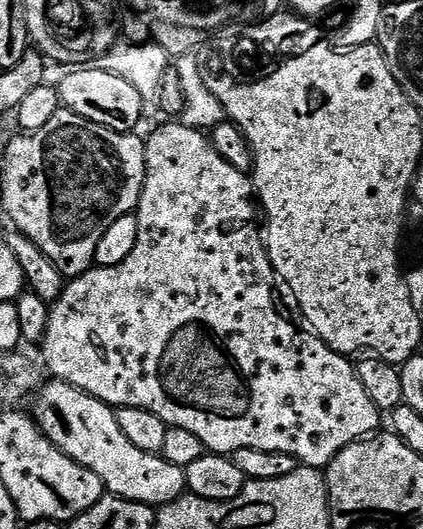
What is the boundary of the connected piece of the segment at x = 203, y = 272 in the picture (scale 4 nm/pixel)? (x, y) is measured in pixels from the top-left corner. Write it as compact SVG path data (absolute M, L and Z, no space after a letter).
M182 121L167 123L164 127L157 128L151 136L146 136L145 142L147 176L137 208L137 245L133 245L133 253L129 253L129 257L125 257L121 265L92 266L90 271L68 282L61 297L51 307L49 329L41 344L43 359L47 362L48 369L55 374L52 376L58 382L73 385L111 407L149 409L149 413L157 413L157 417L161 417L161 421L165 421L168 427L189 429L189 433L201 437L208 452L216 455L231 457L237 449L261 449L293 455L304 467L326 469L333 457L341 453L341 449L380 430L381 412L375 407L365 385L360 381L356 364L348 356L333 350L318 335L307 329L298 331L285 316L279 315L279 307L275 304L277 276L271 258L267 255L267 244L261 234L260 224L259 227L255 224L257 203L253 198L252 180L244 172L233 169L233 165L229 165L229 161L225 161L221 153L217 153L217 149L211 146L210 138L200 128L187 127Z

